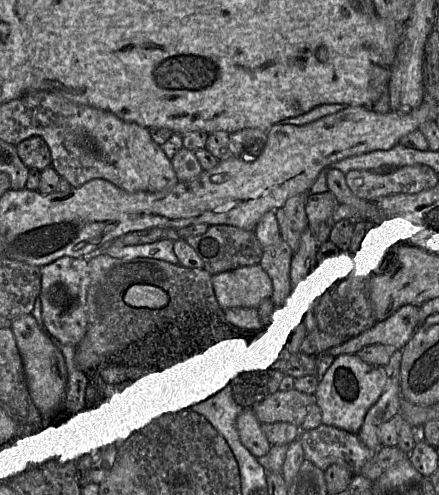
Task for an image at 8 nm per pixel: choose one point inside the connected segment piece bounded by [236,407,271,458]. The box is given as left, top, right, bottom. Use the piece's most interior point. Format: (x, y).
(251, 435)

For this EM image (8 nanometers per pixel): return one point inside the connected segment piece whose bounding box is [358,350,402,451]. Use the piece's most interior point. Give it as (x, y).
(387, 406)

